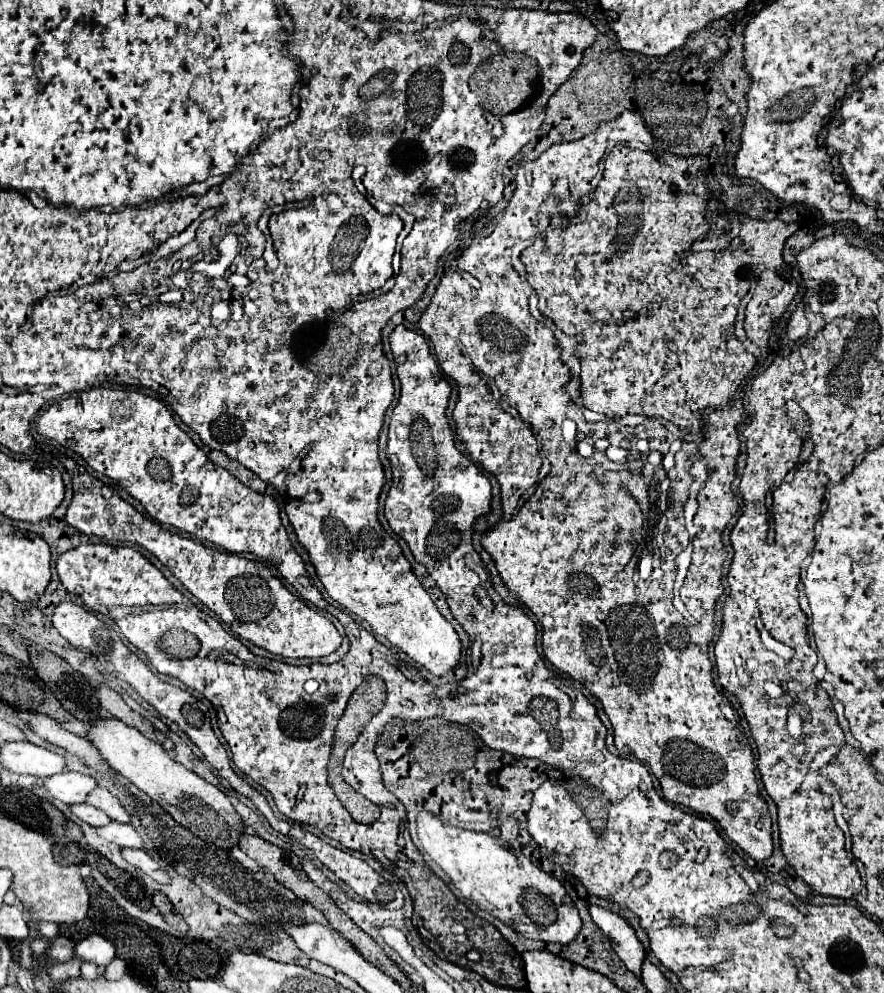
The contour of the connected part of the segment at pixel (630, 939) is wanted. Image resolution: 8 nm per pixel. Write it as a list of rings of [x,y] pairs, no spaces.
[[[589,905],[589,913],[591,913],[595,925],[609,937],[611,947],[615,949],[619,959],[627,965],[627,969],[631,973],[635,973],[639,977],[641,963],[645,959],[645,949],[643,949],[641,941],[637,939],[635,929],[629,925],[629,921],[599,905]]]

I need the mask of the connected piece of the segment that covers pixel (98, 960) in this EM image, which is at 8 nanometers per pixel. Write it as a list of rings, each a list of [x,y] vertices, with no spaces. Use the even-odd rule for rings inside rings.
[[[89,935],[81,943],[75,945],[75,953],[83,963],[95,963],[97,967],[109,967],[115,959],[115,947],[103,935]]]

